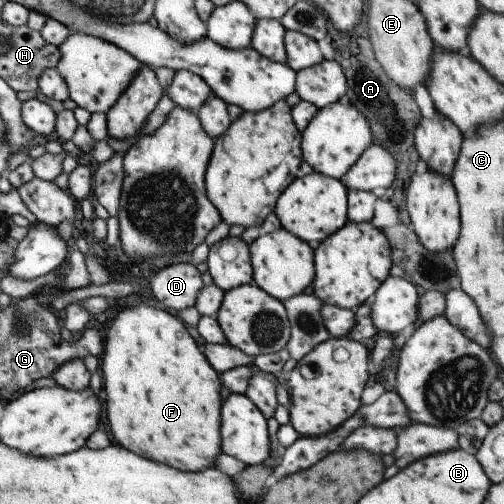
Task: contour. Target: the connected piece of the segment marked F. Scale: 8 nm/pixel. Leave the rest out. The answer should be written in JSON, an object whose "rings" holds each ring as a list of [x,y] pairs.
{"rings":[[[145,302],[119,309],[120,313],[111,321],[112,326],[110,326],[105,337],[104,350],[100,356],[100,360],[102,360],[100,375],[102,376],[104,409],[106,414],[108,414],[108,422],[110,422],[110,430],[114,440],[126,450],[132,451],[142,458],[164,463],[181,471],[204,471],[214,468],[216,458],[220,456],[220,453],[223,453],[221,449],[221,406],[223,405],[223,401],[220,399],[221,382],[220,375],[208,362],[201,347],[198,345],[197,336],[188,333],[186,325],[179,318],[170,315],[167,310],[158,310],[154,306],[148,306]]]}

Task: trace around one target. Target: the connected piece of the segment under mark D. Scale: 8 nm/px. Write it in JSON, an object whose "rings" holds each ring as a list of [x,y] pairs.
{"rings":[[[185,259],[156,272],[146,271],[153,295],[168,311],[179,312],[183,308],[195,306],[197,294],[203,287],[201,275],[196,266],[185,262]]]}

